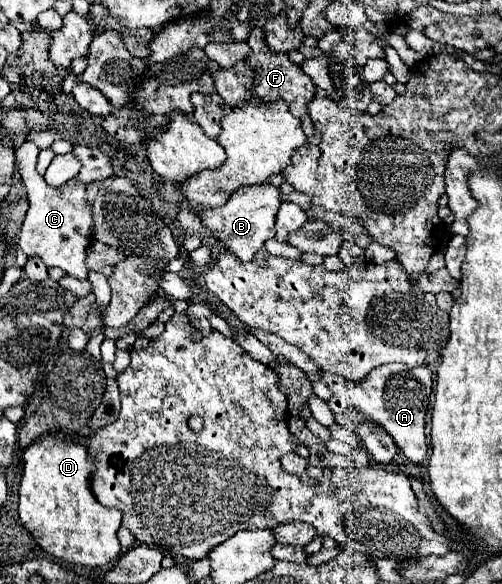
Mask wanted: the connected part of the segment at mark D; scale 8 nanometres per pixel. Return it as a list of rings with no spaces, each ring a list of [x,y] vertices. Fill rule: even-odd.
[[[45,434],[23,452],[23,476],[19,484],[19,518],[37,544],[51,556],[79,566],[103,568],[121,554],[117,530],[121,510],[105,508],[89,490],[93,458],[87,448],[71,442],[69,434]]]

